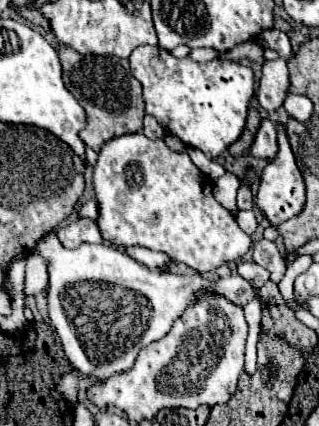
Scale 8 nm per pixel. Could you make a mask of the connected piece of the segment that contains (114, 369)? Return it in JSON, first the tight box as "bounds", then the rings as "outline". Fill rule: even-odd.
{"bounds":[33,231,285,381],"outline":[[[55,231],[43,235],[37,241],[33,253],[47,261],[47,313],[51,325],[59,333],[65,355],[83,377],[93,377],[99,381],[127,373],[133,367],[139,351],[163,339],[171,325],[183,315],[183,311],[197,303],[201,291],[221,295],[237,307],[245,307],[247,301],[251,301],[255,295],[263,307],[285,305],[285,299],[273,281],[267,281],[261,287],[253,287],[239,275],[217,277],[211,281],[199,273],[159,273],[137,263],[125,251],[111,245],[83,243],[75,249],[65,249]]]}

